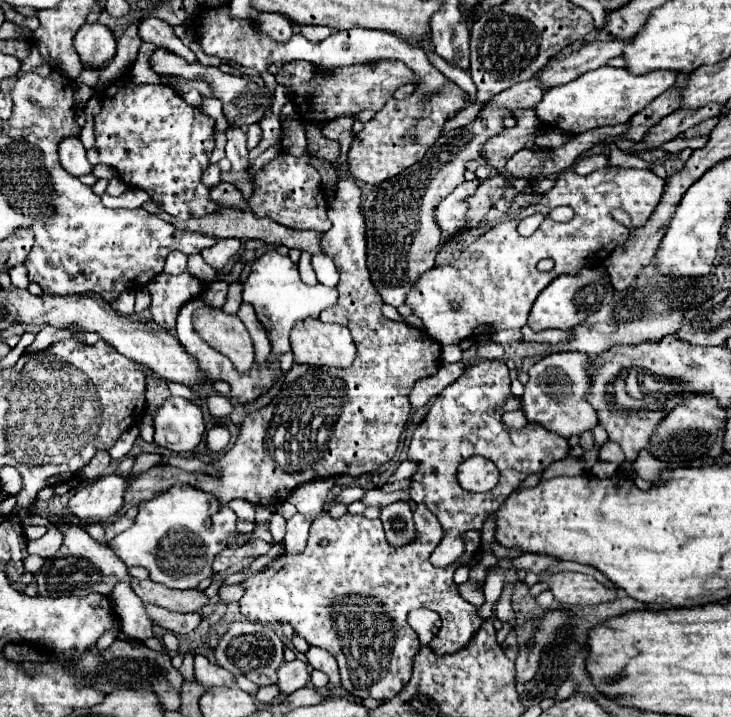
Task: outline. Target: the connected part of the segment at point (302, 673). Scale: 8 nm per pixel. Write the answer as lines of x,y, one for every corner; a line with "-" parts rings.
294,660
294,662
284,662
278,668
278,686
282,696
292,694
298,688
304,688
308,684
308,664
302,660

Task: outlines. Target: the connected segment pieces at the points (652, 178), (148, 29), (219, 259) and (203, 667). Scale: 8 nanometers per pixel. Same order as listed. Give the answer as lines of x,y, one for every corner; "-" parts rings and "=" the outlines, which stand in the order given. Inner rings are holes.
606,166
602,170
596,170
588,176
578,176
574,170
564,170
558,178
552,190
548,190
540,204
534,204
528,208
528,212
550,212
558,206
570,206
574,208
576,216
570,222
554,222
552,218
544,218
544,222
538,226
538,230
524,238
518,234
518,222
522,220
522,216
516,216
514,220
506,220
500,222
498,226
494,226
492,230
488,230
482,238
478,238
476,242
472,242
454,264
442,266
442,268
432,268
428,272
424,272
410,288
408,296
406,296
406,304
410,306
412,314
418,316
422,320
424,332
434,338
436,342
440,342
442,346
446,344
458,344
460,340
472,338
472,336
490,336
498,330
506,330
506,328
522,328
526,326
528,320
528,312
536,300
536,296
560,274
576,274
582,268
598,268
600,264
604,264
604,260
608,258
608,254
618,248
618,244
624,244
624,238
628,238
628,228
618,224
610,212
614,208
622,208
624,212
628,212
632,216
632,224
634,226
644,226
646,220
650,218
652,210
658,206
660,198
664,192
664,180
658,178
654,172
650,170
636,170
636,168
614,168
614,166
-
542,258
552,258
554,260
554,268
550,272
538,272
536,264
-
452,304
458,304
458,310
452,308
=
144,18
138,24
138,36
144,42
154,42
156,46
164,46
166,50
184,56
186,60
196,60
194,52
188,46
184,46
178,36
174,36
172,26
160,18
=
230,238
228,240
218,240
212,248
208,248
206,252
202,252
202,256
204,256
204,260
212,268
216,268
216,270
220,270
224,274
224,264
232,256
236,256
240,252
240,248
242,248
242,242
240,240
230,240
=
196,654
194,660
194,674
196,680
200,680
204,686
242,686
244,692
248,692
250,696
254,696
258,692
258,686
254,682
250,682
248,678
238,678
232,672
220,668
218,664
212,664
206,656

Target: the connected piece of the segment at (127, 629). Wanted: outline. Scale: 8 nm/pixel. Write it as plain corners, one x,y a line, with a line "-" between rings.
120,580
112,592
114,612
122,620
122,632
132,640
146,640
152,636
152,620
146,616
142,600
134,594
128,580

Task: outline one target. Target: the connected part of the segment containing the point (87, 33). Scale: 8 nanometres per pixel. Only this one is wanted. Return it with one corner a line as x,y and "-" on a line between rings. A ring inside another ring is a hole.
84,24
74,36
74,48
90,68
102,68
116,54
116,38
104,24

